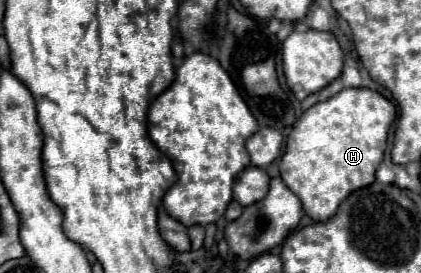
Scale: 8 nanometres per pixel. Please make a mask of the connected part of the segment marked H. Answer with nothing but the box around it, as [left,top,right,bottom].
[279,88,395,222]

